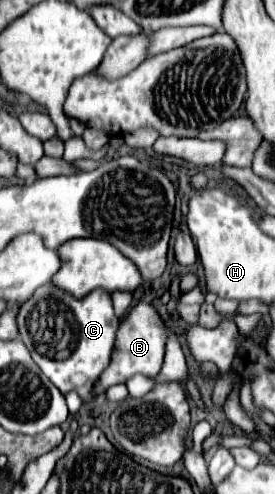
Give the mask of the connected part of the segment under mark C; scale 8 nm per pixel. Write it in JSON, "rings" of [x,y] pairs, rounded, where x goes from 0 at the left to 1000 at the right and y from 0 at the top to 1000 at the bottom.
{"rings":[[[171,573],[62,626],[69,682],[98,698],[120,731],[171,767],[222,791],[280,791],[309,816],[338,808],[338,775],[404,731],[433,646],[411,634],[396,589],[331,589],[280,605],[258,593]]]}

